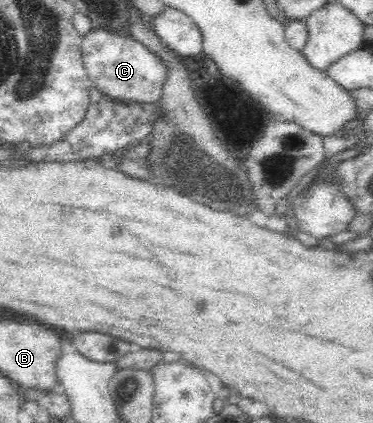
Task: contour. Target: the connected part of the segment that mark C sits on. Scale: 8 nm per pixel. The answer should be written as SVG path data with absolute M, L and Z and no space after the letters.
M92 29L83 35L82 59L92 85L104 96L126 103L154 102L162 99L170 66L164 56L153 48L130 37L110 33L103 29Z

